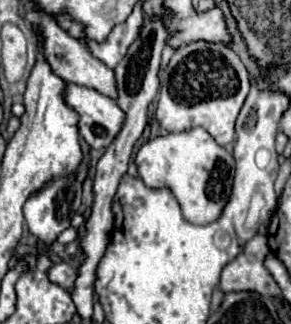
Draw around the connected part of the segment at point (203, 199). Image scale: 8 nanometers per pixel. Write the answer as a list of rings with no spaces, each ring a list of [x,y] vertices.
[[[190,128],[178,134],[166,134],[144,142],[136,154],[140,178],[150,188],[170,188],[192,224],[214,222],[230,198],[234,178],[234,158],[204,128]]]

